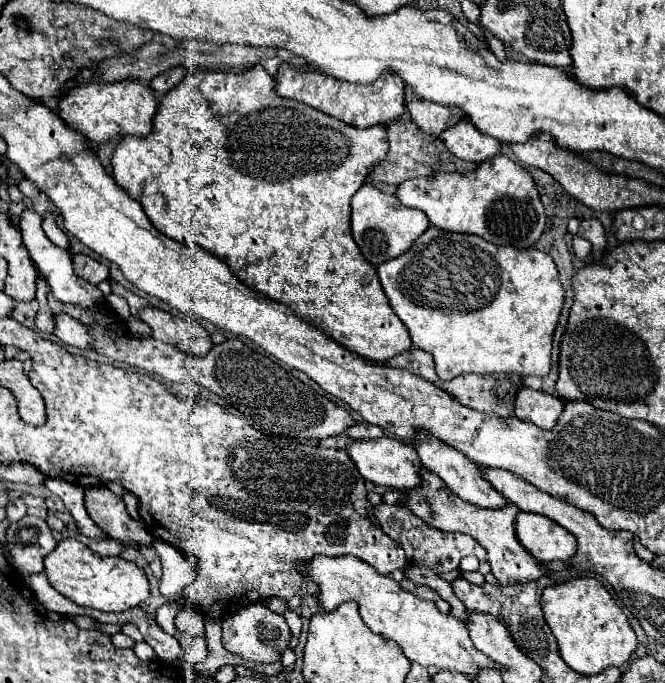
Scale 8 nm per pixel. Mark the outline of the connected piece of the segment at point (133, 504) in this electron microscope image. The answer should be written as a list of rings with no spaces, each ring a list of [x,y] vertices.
[[[124,492],[120,498],[122,498],[122,502],[126,504],[128,514],[130,514],[134,520],[140,520],[140,512],[138,512],[138,498],[132,496],[132,494],[128,494],[128,492]]]

